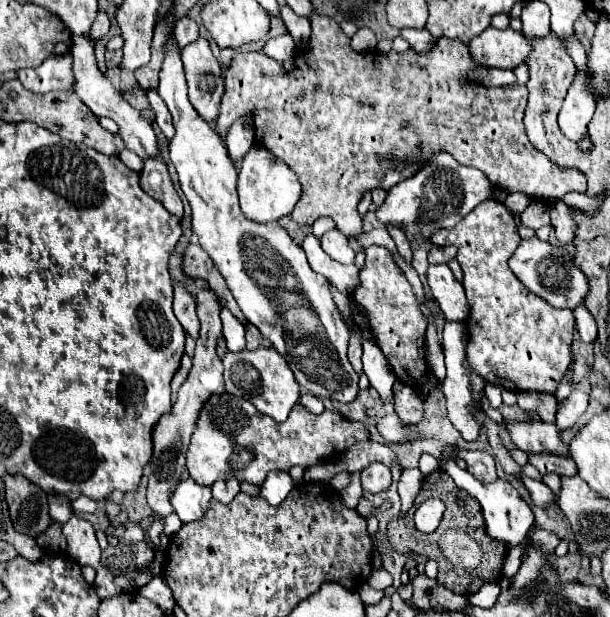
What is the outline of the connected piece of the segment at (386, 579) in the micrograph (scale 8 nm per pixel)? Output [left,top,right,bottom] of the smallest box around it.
[367,569,393,591]

